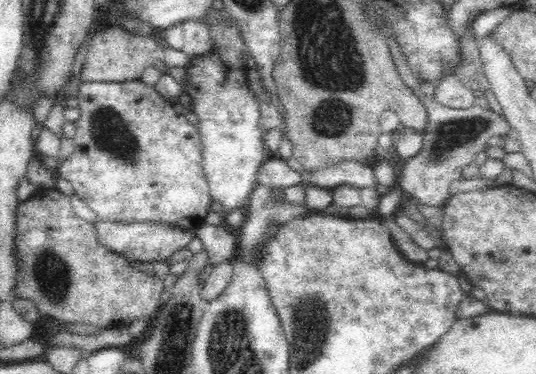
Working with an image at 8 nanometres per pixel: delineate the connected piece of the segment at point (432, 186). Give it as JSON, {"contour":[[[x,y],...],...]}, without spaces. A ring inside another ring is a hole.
{"contour":[[[385,24],[382,26],[381,34],[385,38],[396,70],[403,82],[416,93],[428,111],[428,124],[422,132],[422,148],[416,156],[405,161],[399,178],[400,182],[396,186],[400,186],[405,194],[418,198],[422,204],[442,207],[450,196],[448,188],[451,183],[454,180],[463,180],[461,168],[474,162],[475,156],[487,147],[486,142],[489,138],[511,134],[512,128],[504,117],[492,111],[490,107],[481,108],[474,104],[467,109],[450,108],[422,94],[419,82],[410,73],[401,48]]]}

